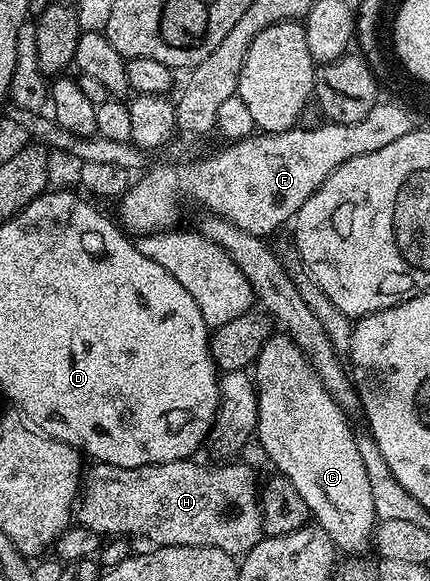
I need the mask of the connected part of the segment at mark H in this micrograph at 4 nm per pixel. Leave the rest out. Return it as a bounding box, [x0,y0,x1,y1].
[78,458,264,557]

